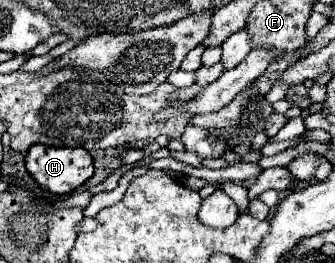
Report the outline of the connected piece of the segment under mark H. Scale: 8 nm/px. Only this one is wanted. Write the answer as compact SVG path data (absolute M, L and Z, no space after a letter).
M33 145L27 155L25 155L25 167L29 175L35 179L35 183L53 193L53 195L65 195L81 187L87 179L93 175L93 157L83 151L81 147L77 149L67 149L67 147L47 147L47 145Z

